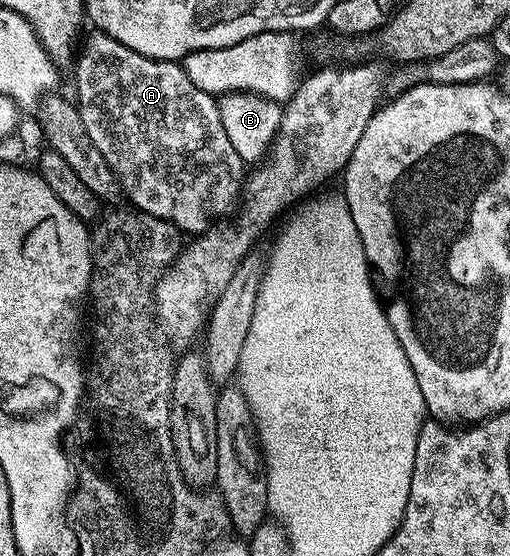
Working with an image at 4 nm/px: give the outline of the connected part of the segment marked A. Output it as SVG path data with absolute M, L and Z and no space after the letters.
M95 29L86 39L83 39L81 50L77 55L74 69L76 68L76 96L75 103L80 112L84 128L88 131L88 136L92 139L92 144L103 153L104 160L112 168L119 181L119 187L128 194L129 203L137 210L148 212L160 219L166 219L173 223L178 229L185 233L199 234L209 229L211 224L219 219L232 204L233 200L239 197L246 175L246 163L242 157L237 155L236 148L229 142L228 132L221 123L220 112L217 99L202 88L197 88L192 80L188 79L188 74L184 72L177 61L160 61L156 58L146 57L121 44L114 37L108 36L100 29Z

